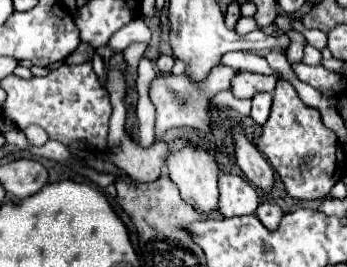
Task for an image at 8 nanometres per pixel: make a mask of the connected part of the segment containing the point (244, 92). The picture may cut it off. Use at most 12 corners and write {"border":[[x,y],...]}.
{"border":[[239,72],[231,80],[235,98],[273,92],[277,78]]}

